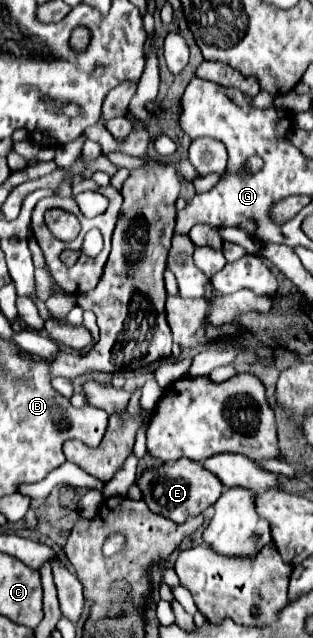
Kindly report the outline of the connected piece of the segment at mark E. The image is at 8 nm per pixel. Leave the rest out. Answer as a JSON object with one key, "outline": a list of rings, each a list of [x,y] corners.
{"outline":[[[181,458],[175,464],[165,464],[155,470],[147,470],[137,482],[143,490],[147,506],[153,512],[163,514],[165,518],[171,518],[173,522],[183,522],[187,516],[203,514],[223,494],[221,480],[213,476],[213,472],[209,472],[203,464],[193,462],[189,458]]]}

